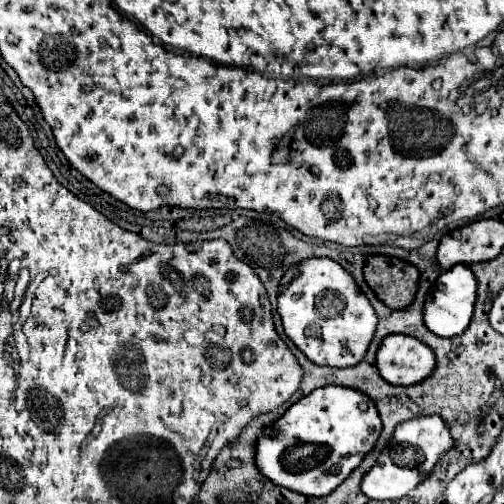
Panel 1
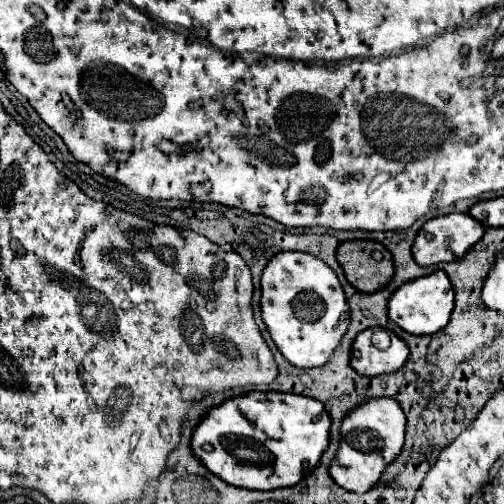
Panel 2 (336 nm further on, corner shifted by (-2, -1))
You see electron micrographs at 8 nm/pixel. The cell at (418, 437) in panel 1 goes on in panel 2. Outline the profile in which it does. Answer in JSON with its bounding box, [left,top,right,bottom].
[330,399,406,493]

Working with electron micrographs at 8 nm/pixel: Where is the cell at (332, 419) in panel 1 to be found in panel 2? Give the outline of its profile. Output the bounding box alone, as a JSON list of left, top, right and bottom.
[192,391,330,491]

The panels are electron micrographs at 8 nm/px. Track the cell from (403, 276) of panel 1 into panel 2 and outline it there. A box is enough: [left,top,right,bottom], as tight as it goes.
[338,241,394,293]

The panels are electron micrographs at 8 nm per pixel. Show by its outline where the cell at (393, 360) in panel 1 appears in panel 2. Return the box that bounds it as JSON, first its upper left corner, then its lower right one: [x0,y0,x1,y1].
[350,329,410,377]

